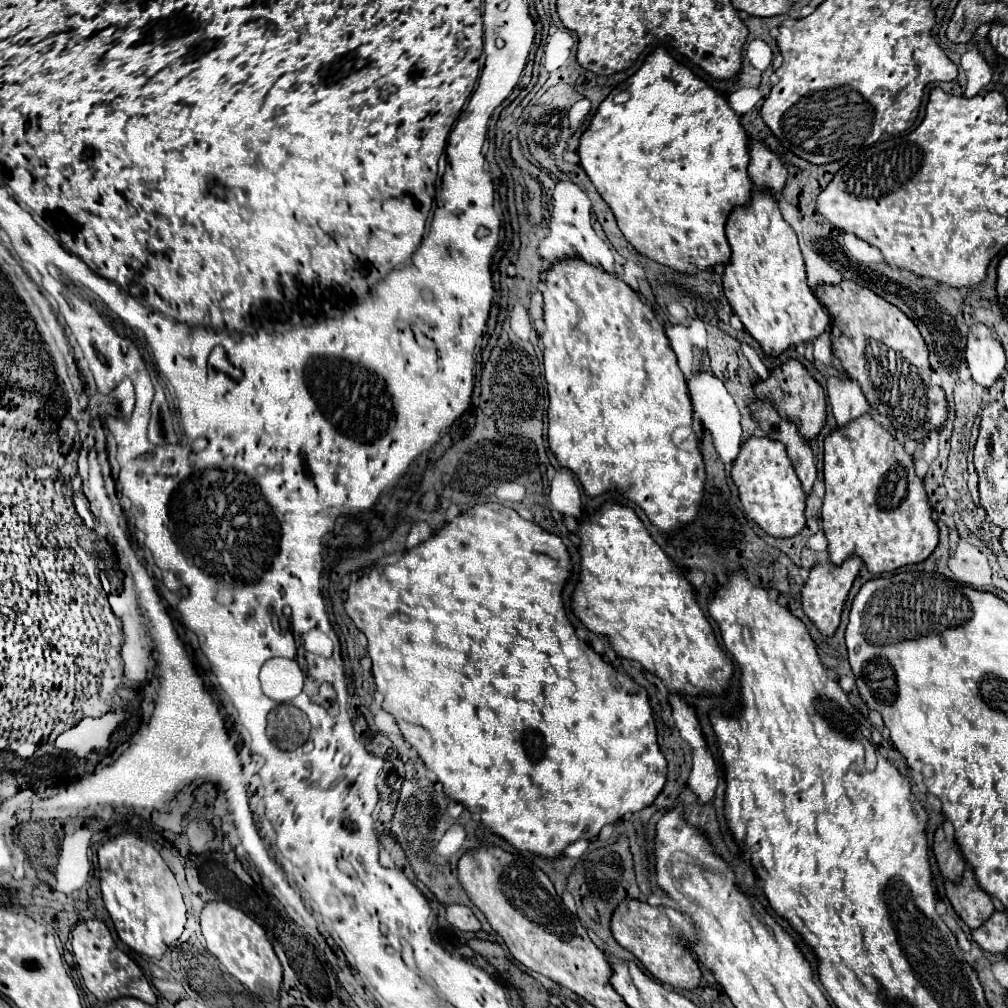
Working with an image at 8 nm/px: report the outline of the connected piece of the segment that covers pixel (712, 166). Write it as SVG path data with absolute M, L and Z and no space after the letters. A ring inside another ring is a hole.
M666 47L648 55L644 65L600 103L580 137L578 155L580 165L616 215L620 231L638 253L680 273L730 261L730 245L724 233L726 219L736 205L748 203L752 191L752 179L746 173L750 163L748 135L728 101L678 63ZM620 91L628 91L630 99L616 105L614 95Z

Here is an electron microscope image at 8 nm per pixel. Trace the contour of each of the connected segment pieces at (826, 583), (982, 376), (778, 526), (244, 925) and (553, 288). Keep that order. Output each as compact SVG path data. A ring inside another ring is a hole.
M848 557L840 567L836 567L834 563L830 561L824 561L824 563L816 563L812 569L810 569L810 575L802 587L802 609L804 613L810 617L810 621L820 629L822 635L832 635L840 623L840 615L842 615L842 609L844 609L844 601L846 601L846 595L852 587L852 581L854 577L858 575L862 567L862 559L860 557Z
M982 323L972 325L966 343L966 363L972 379L982 387L992 387L1006 371L1006 357L1000 341Z
M750 437L732 465L732 479L738 487L740 503L746 515L772 537L792 537L802 531L806 523L806 495L802 483L786 455L780 441L768 437Z
M210 901L202 909L200 925L208 951L228 969L232 977L236 977L244 987L248 987L258 997L266 999L278 997L282 983L282 967L270 939L266 937L266 931L254 919L250 919L240 909L230 907L228 903Z
M566 257L556 261L550 269L544 273L542 281L542 295L544 295L544 333L542 333L542 345L544 345L544 375L548 383L548 397L550 397L550 409L548 409L548 443L556 459L560 461L562 467L570 469L576 473L580 479L584 491L594 497L600 495L608 489L620 489L628 499L638 503L648 519L664 533L676 531L684 523L690 523L696 517L702 491L704 491L704 463L702 455L698 451L698 437L692 429L692 407L690 407L690 397L688 397L688 387L686 379L676 363L676 355L664 335L662 325L656 321L656 315L652 309L642 303L640 295L634 293L620 277L614 273L606 273L596 269L590 263L584 263L580 257Z

